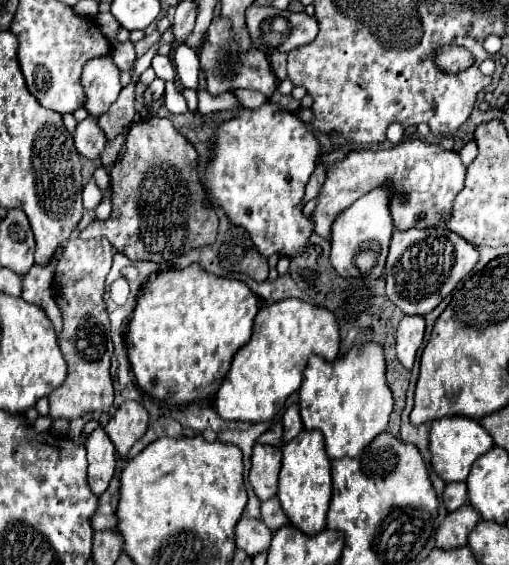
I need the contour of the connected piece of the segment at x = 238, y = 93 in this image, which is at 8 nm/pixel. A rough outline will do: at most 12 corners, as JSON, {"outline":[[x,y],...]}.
{"outline":[[247,89],[233,91],[239,102],[256,109],[269,99],[263,94]]}

